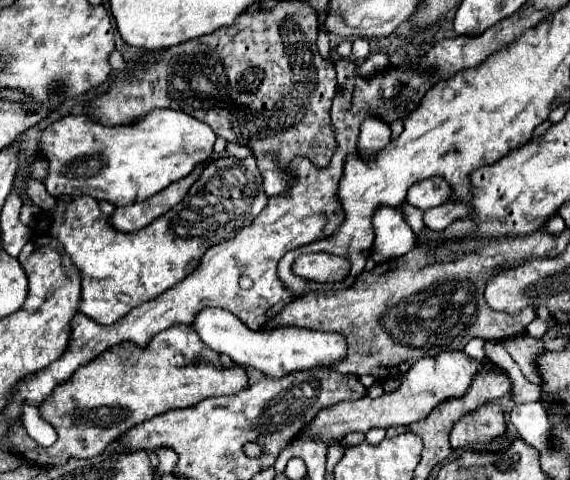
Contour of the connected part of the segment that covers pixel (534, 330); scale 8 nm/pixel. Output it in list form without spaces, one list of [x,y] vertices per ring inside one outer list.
[[[541,319],[531,321],[531,323],[527,325],[527,329],[525,329],[525,333],[527,333],[529,337],[535,337],[535,339],[543,337],[543,335],[545,335],[545,331],[547,331],[547,325],[545,325]]]

